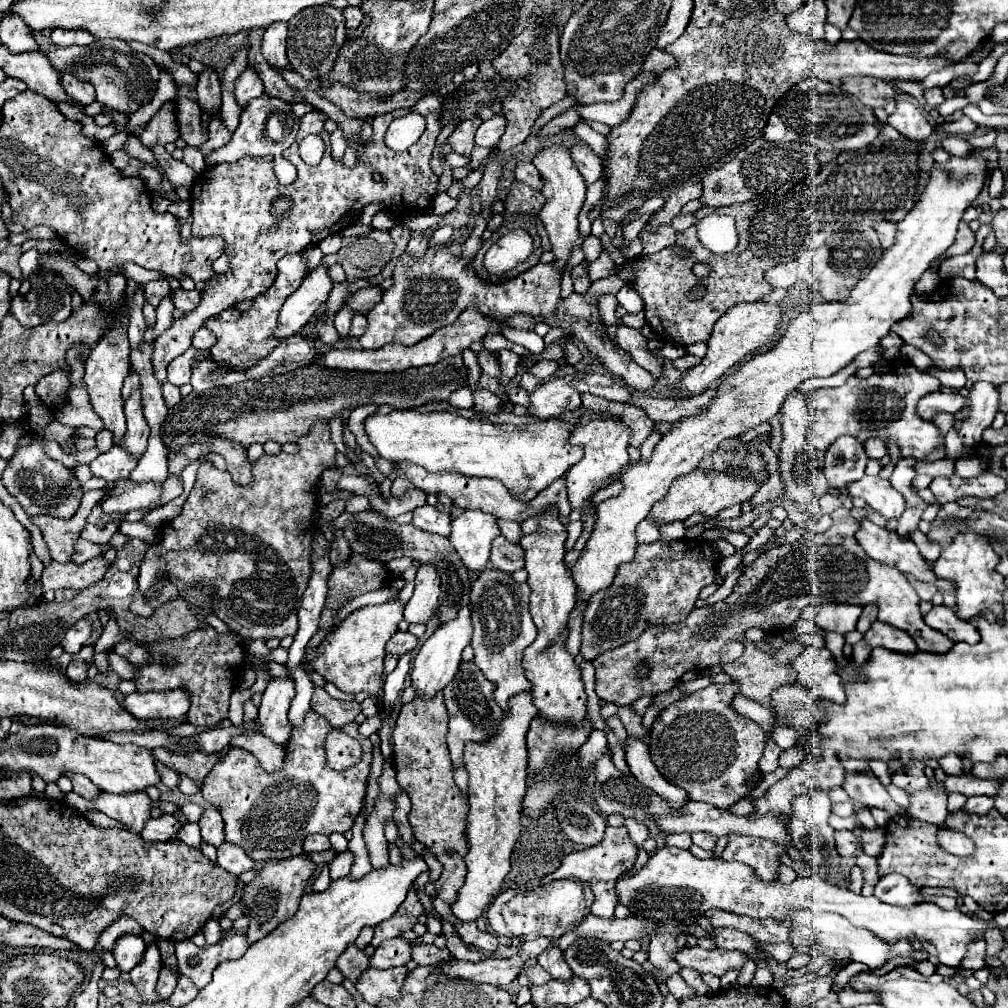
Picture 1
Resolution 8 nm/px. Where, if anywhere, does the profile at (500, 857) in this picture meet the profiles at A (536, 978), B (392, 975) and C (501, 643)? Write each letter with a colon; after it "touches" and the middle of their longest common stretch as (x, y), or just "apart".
A: apart
B: apart
C: touches (515, 695)

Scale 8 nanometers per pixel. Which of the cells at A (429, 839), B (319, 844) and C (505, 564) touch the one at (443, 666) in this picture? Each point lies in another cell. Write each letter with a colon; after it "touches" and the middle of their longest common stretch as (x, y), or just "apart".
A: touches (428, 698)
B: apart
C: apart

